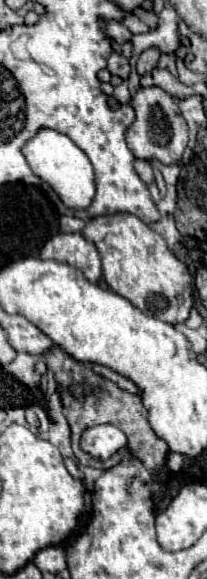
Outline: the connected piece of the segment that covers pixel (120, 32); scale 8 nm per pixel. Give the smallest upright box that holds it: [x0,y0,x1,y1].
[104,22,132,44]

